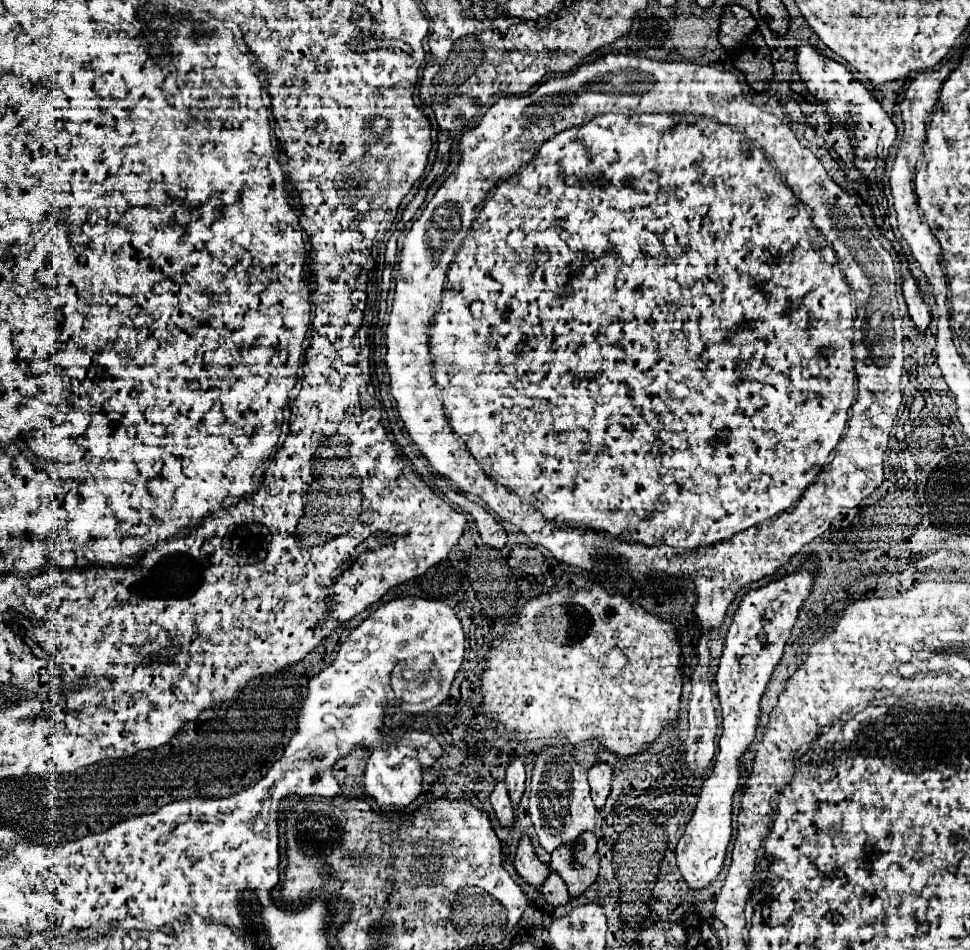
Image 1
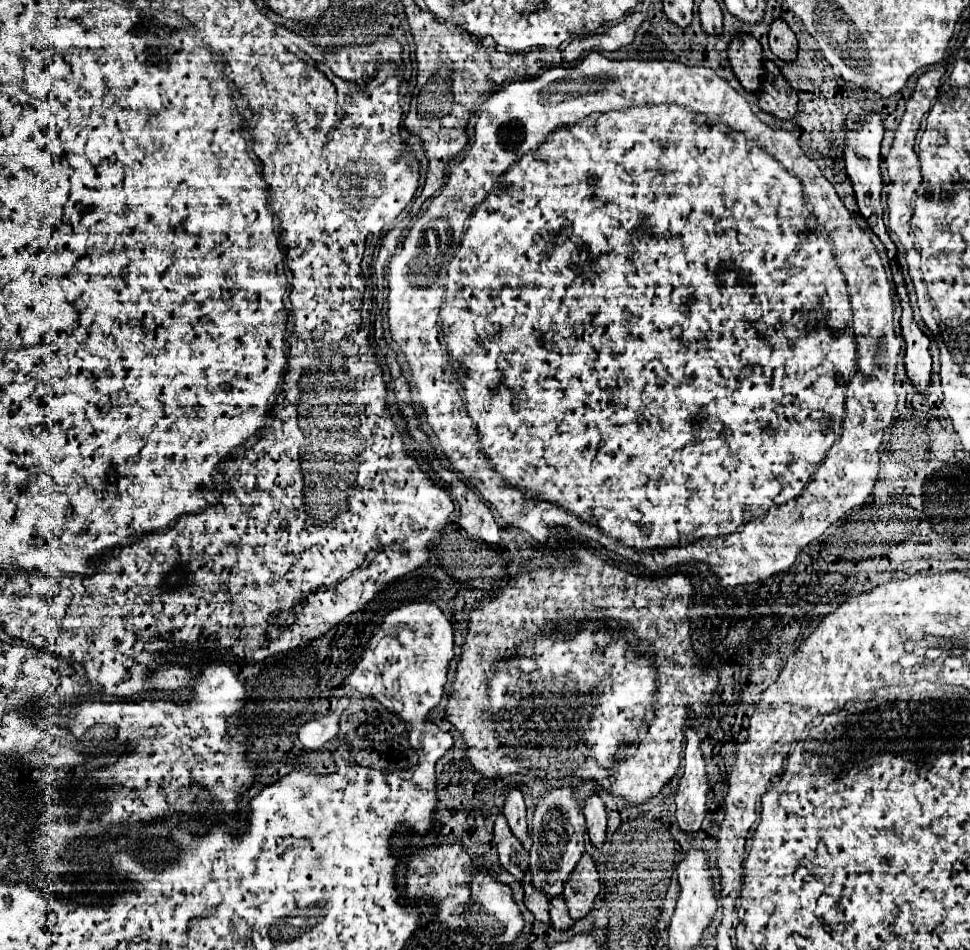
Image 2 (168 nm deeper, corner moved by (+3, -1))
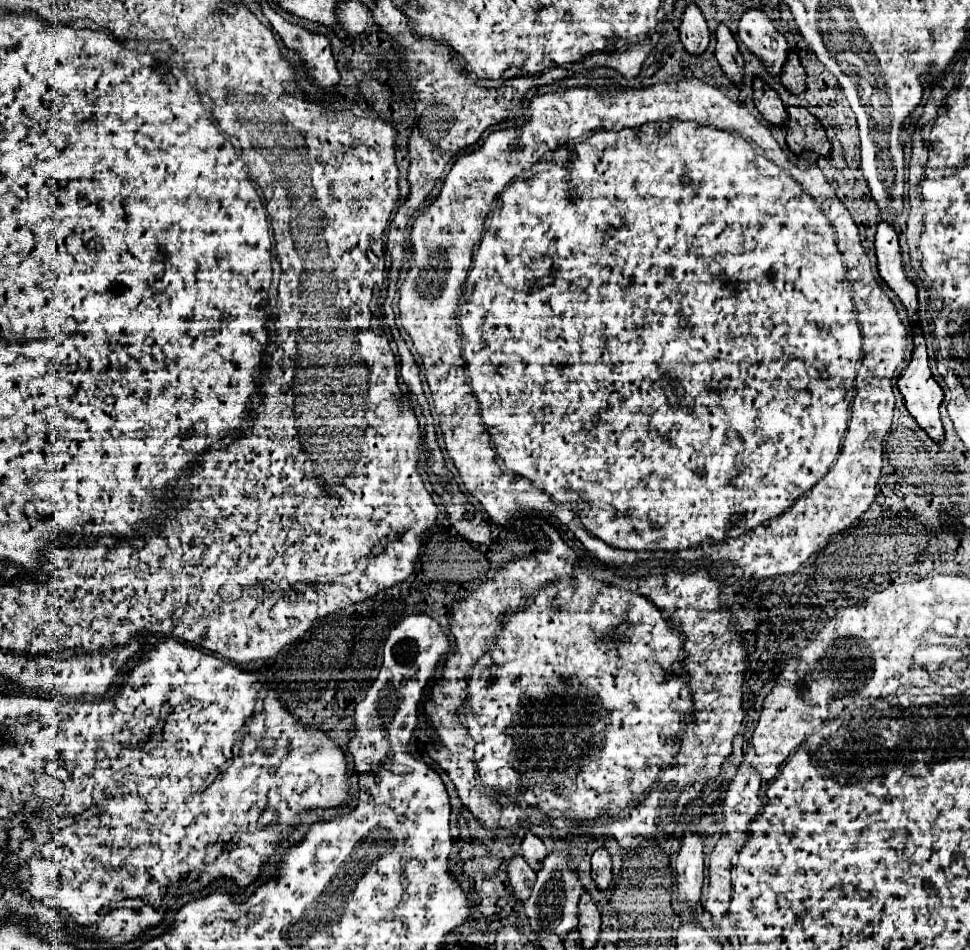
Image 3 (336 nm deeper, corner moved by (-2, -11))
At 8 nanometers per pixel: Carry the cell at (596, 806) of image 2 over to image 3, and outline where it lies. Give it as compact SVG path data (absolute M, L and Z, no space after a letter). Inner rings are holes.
M597 850L591 858L591 876L599 890L607 890L611 884L611 856L607 850Z

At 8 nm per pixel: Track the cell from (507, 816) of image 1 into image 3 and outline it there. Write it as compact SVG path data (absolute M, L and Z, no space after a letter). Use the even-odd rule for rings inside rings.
M515 856L509 864L509 880L511 880L511 886L515 890L515 896L525 902L531 894L531 888L535 884L535 872L529 868L529 864L521 858L521 856Z

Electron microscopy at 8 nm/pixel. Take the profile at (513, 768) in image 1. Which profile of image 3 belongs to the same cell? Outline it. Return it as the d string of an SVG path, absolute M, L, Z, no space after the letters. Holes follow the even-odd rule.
M527 832L525 840L523 840L523 844L521 844L521 856L525 858L525 862L527 862L535 872L539 872L543 860L547 858L547 850L545 850L543 842L541 842L537 836L533 836L531 832Z

